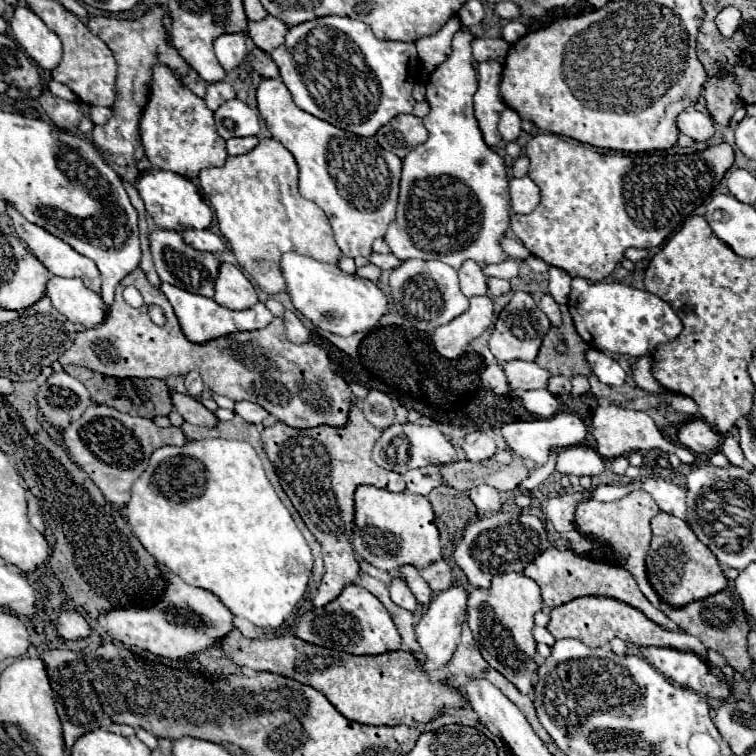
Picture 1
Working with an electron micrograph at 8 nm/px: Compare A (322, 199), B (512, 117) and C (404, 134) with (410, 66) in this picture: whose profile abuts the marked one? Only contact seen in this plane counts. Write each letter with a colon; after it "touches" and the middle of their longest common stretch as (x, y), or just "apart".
A: touches (316, 115)
B: apart
C: touches (390, 120)

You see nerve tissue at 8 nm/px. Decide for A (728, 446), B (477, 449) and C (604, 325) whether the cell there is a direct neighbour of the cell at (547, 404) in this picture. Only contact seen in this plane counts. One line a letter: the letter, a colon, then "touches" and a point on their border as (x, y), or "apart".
A: apart
B: apart
C: apart

